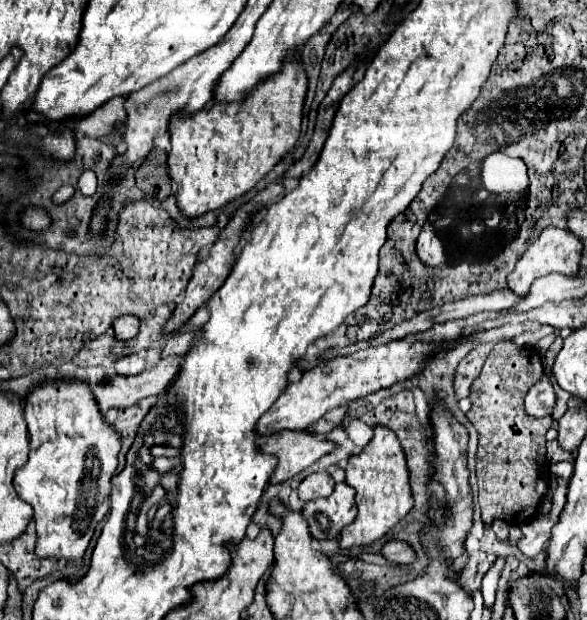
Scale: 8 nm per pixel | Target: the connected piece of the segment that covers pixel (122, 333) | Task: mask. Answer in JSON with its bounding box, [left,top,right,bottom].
[113,316,139,340]

